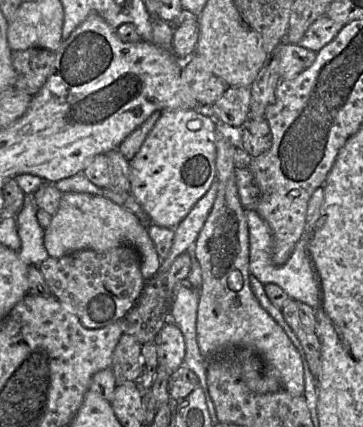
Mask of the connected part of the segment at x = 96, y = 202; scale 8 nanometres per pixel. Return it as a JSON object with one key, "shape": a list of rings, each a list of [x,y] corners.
{"shape":[[[87,193],[62,194],[59,209],[52,217],[49,227],[45,229],[44,245],[48,255],[54,258],[82,249],[106,251],[129,245],[139,254],[141,274],[146,281],[154,277],[160,268],[160,260],[147,225],[110,199]]]}

